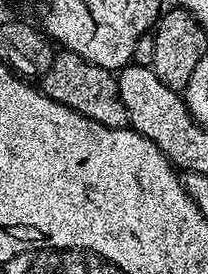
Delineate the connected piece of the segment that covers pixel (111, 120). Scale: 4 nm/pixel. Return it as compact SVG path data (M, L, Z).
M62 49L55 54L52 65L48 65L48 73L40 77L40 89L45 95L52 97L52 101L60 101L60 105L68 105L68 109L100 125L124 128L130 122L128 109L124 109L124 101L120 101L115 72L100 65L92 65L92 61L84 61L84 57L71 51Z

